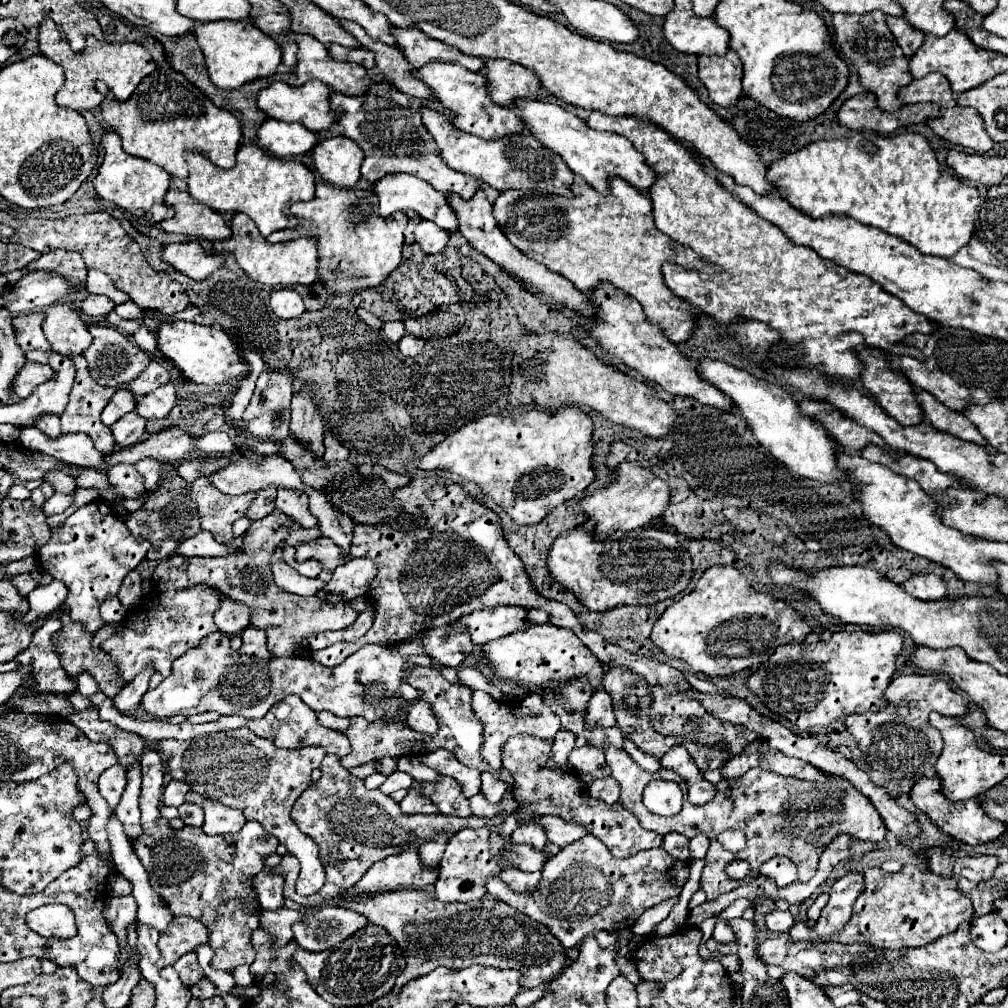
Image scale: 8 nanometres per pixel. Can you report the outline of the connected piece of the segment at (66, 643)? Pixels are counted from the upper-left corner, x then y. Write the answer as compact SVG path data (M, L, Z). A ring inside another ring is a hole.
M62 620L62 624L66 630L52 634L52 646L60 656L60 666L70 678L76 678L82 670L88 670L108 698L116 696L124 682L116 676L116 672L112 672L108 656L102 650L90 648L92 636L84 636L84 632L80 632L80 624L72 624L72 620Z

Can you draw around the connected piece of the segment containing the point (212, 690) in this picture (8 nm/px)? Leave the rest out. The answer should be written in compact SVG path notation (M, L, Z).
M212 632L200 642L200 648L186 652L172 664L172 674L158 688L142 696L142 710L154 720L166 722L176 714L192 716L208 710L220 714L238 714L244 718L262 718L272 704L290 694L298 694L314 712L328 710L336 716L362 716L368 722L378 718L402 718L408 728L420 734L436 734L438 720L432 706L424 700L406 700L400 694L400 684L408 674L408 656L422 654L422 634L396 644L366 644L342 664L330 668L312 658L272 658L268 662L240 656L230 648L230 638L224 632Z

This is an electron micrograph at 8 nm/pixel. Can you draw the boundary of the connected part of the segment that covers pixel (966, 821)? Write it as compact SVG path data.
M936 776L934 778L920 778L912 786L912 790L910 790L910 800L912 800L912 804L918 810L922 810L938 826L938 830L942 830L950 838L960 840L964 844L972 844L972 846L984 844L984 842L990 842L990 840L998 838L1006 830L1006 824L1000 824L998 820L992 820L992 818L988 818L984 814L984 810L980 808L976 798L964 800L964 802L950 802L950 800L946 800L940 794L940 782L938 782Z

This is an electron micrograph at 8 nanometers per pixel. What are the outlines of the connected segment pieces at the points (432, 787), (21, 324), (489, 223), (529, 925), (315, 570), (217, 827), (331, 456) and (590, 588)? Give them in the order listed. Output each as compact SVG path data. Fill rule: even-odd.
M440 776L436 784L422 784L422 794L438 806L442 814L450 816L470 816L470 800L462 794L462 788L454 778Z
M32 312L26 316L14 318L16 338L18 338L18 344L24 352L30 352L30 350L48 352L48 350L52 350L48 340L46 340L46 334L42 330L42 324L44 324L44 312Z
M476 190L476 194L470 200L462 200L460 196L448 194L448 204L452 206L456 218L458 218L458 230L460 234L484 256L488 256L492 262L496 262L500 268L504 268L510 276L514 276L518 282L528 284L532 288L536 288L538 292L542 292L546 298L550 298L550 304L558 306L558 308L570 308L582 314L590 314L592 306L588 304L588 298L576 290L564 276L550 272L548 268L544 268L542 264L538 264L536 260L530 260L528 256L524 256L516 246L512 246L508 242L508 238L502 234L502 230L498 228L498 222L492 216L492 204L486 200L482 190Z
M400 890L364 900L342 900L340 906L364 914L370 922L384 926L396 938L406 968L396 978L394 992L400 992L408 980L424 976L438 966L466 968L472 964L484 964L494 968L514 968L524 974L524 980L520 980L524 988L546 986L568 966L564 946L544 924L538 924L496 898L482 898L468 904L446 904L424 890Z
M284 552L284 558L290 560L290 564L306 578L316 578L322 570L320 570L320 562L318 560L306 560L306 562L296 562L294 560L294 552Z
M188 792L184 802L188 804L198 804L204 808L204 824L202 830L206 834L228 834L228 832L238 832L246 818L234 810L234 808L226 808L222 804L216 804L208 798L200 798L196 792Z
M326 432L326 438L324 438L324 446L326 446L326 452L324 452L324 462L326 464L332 464L332 462L340 462L340 460L348 460L348 450L336 442L336 438L332 438L330 432Z
M642 526L632 532L616 532L606 540L594 540L590 530L574 528L568 534L558 536L548 552L548 572L552 580L560 582L568 592L572 592L580 604L584 604L592 612L612 610L622 604L638 604L638 606L652 606L660 600L674 598L680 594L692 576L692 560L686 550L686 542L672 534L670 530L662 530L656 526Z

